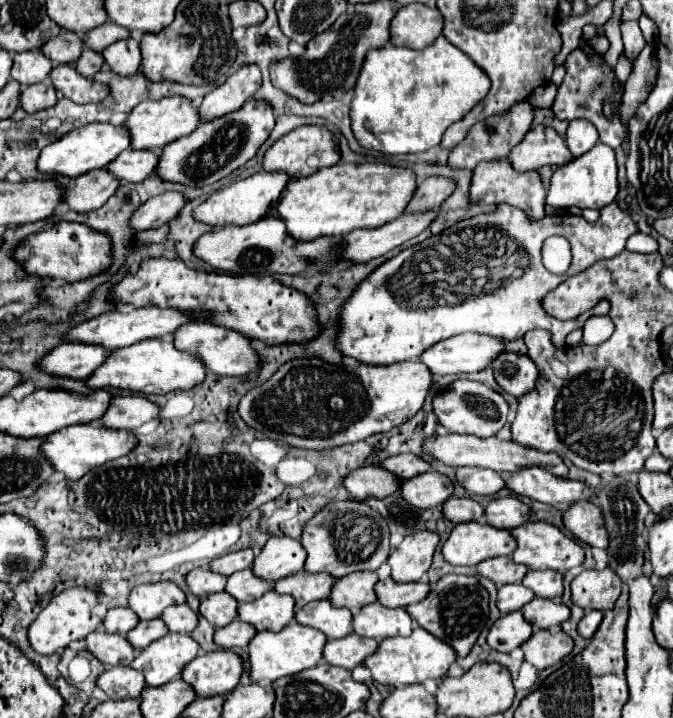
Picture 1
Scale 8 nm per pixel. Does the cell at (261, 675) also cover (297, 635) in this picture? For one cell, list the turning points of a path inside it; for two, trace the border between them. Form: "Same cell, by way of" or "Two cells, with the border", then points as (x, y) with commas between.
Same cell, by way of (282, 672)

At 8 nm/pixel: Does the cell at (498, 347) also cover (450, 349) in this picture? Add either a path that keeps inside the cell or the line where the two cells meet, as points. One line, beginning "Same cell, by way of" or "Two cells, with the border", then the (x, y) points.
Same cell, by way of (474, 351)

